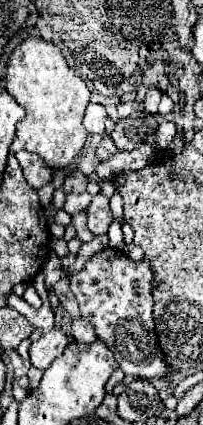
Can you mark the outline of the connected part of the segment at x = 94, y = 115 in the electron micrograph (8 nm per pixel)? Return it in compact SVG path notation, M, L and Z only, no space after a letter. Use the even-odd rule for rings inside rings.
M89 104L85 110L85 118L83 118L83 126L89 134L101 134L105 132L105 108L101 104Z

